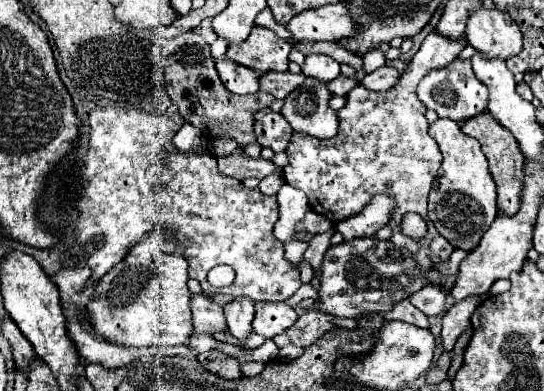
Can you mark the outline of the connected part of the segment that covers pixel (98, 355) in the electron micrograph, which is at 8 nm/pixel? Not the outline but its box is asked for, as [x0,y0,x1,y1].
[66,318,154,370]

